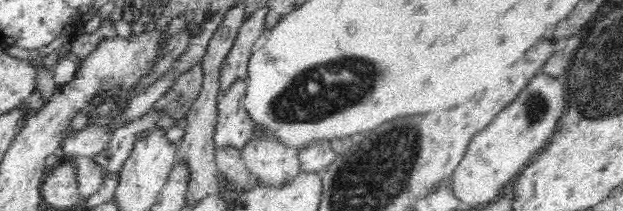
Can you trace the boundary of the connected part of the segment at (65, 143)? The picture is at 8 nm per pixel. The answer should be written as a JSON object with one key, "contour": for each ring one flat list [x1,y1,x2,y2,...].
{"contour":[[86,125,81,131,68,132,62,140,62,149,65,159,78,156,90,156,106,147,108,138,113,130,96,128]]}

